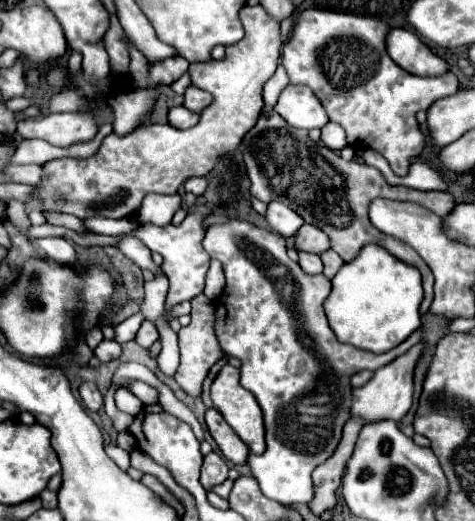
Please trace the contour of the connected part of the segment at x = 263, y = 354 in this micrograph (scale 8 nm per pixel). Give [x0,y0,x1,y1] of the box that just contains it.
[203,219,421,505]

